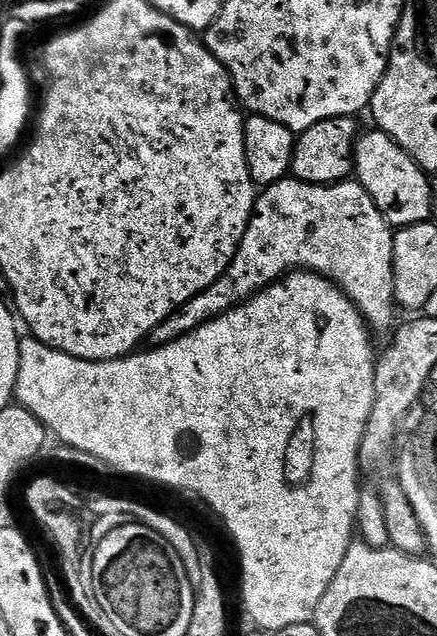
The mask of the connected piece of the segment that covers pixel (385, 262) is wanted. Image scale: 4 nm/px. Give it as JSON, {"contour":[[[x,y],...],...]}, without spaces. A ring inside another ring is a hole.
{"contour":[[[285,178],[276,184],[269,184],[257,195],[252,220],[246,226],[246,234],[242,234],[242,242],[234,254],[232,265],[210,287],[190,298],[190,302],[174,310],[174,314],[170,314],[166,322],[159,324],[152,331],[151,343],[156,346],[169,344],[190,334],[198,326],[244,303],[293,270],[307,270],[325,276],[352,299],[354,306],[363,314],[367,327],[373,333],[391,333],[398,324],[398,319],[396,320],[398,305],[394,294],[393,235],[392,225],[386,222],[386,218],[370,198],[370,194],[359,182],[307,184],[295,178]]]}

